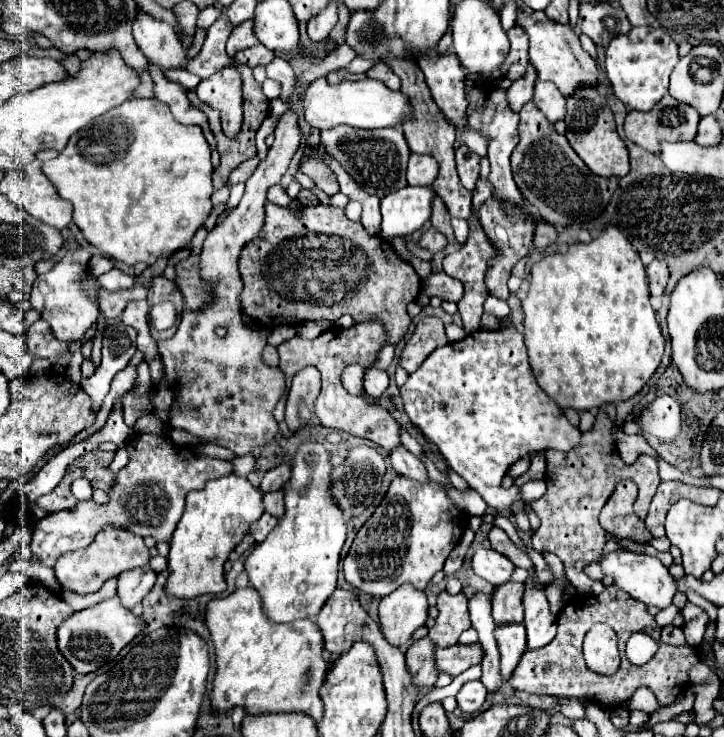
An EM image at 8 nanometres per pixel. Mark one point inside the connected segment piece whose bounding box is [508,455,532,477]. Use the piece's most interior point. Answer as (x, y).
(521, 466)

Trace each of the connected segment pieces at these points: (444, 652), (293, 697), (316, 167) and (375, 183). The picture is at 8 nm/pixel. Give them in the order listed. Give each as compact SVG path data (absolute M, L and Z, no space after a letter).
M480 643L474 645L454 645L448 649L436 649L436 669L438 671L446 671L452 677L464 673L468 667L478 665L480 657L484 657L484 653L480 653Z
M246 587L228 597L214 599L206 607L206 627L216 653L216 675L210 691L214 713L228 713L234 707L242 707L250 715L294 711L320 721L324 713L320 687L328 663L322 659L324 639L314 621L302 619L276 625L264 615L258 591Z
M302 157L300 161L300 171L306 173L314 185L318 189L322 189L326 195L334 195L338 193L338 181L336 181L336 175L328 169L328 165L320 163L318 159L310 159L310 157Z
M338 125L334 129L322 131L322 147L370 195L384 197L384 195L398 191L398 189L408 185L406 183L406 163L410 157L410 149L408 149L408 143L406 143L400 127L366 131L366 129L354 129L348 125Z

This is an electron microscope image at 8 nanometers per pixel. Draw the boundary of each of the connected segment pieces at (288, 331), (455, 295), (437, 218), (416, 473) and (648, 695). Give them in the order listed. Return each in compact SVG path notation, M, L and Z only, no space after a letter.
M282 325L282 327L274 327L270 333L268 333L268 343L272 347L278 347L284 339L290 339L296 335L296 327L290 327L290 325Z
M430 273L422 283L422 293L428 297L440 297L444 301L460 301L462 299L462 283L458 279L452 279L450 275L442 273Z
M438 195L432 199L432 217L430 217L430 221L436 227L436 231L444 233L448 237L448 241L454 243L454 233L452 233L452 225L450 225L450 213L448 213L444 201Z
M398 447L390 453L390 461L392 467L398 475L408 477L408 479L416 479L416 481L428 481L428 471L424 467L424 463L414 457L406 447Z
M640 687L622 706L624 709L641 710L646 713L653 713L662 707L655 695L646 687Z

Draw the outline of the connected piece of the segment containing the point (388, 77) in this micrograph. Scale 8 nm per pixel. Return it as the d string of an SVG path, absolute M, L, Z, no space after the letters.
M378 63L374 67L370 67L366 73L364 73L368 79L378 79L382 81L388 89L392 91L398 91L400 89L400 79L394 75L394 71L386 65L386 63Z

